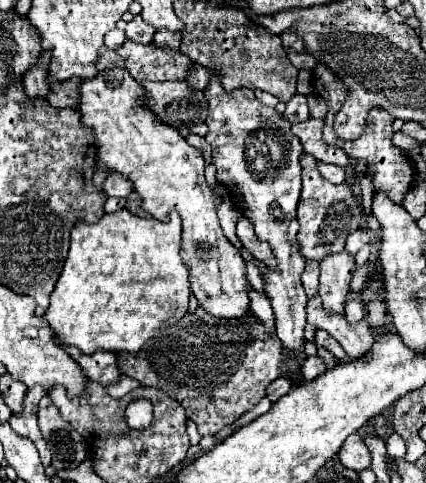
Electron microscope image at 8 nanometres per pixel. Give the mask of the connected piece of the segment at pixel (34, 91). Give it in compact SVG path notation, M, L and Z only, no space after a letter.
M46 52L42 58L38 58L38 62L30 68L30 72L24 76L24 92L28 94L30 100L38 100L38 98L46 98L48 94L48 82L46 82L46 64L50 62L50 54Z

